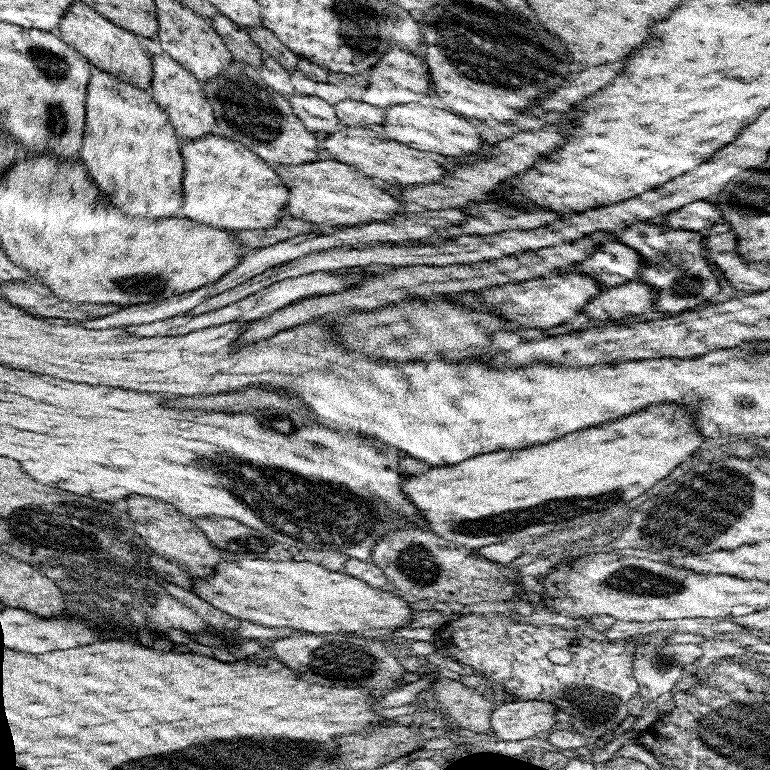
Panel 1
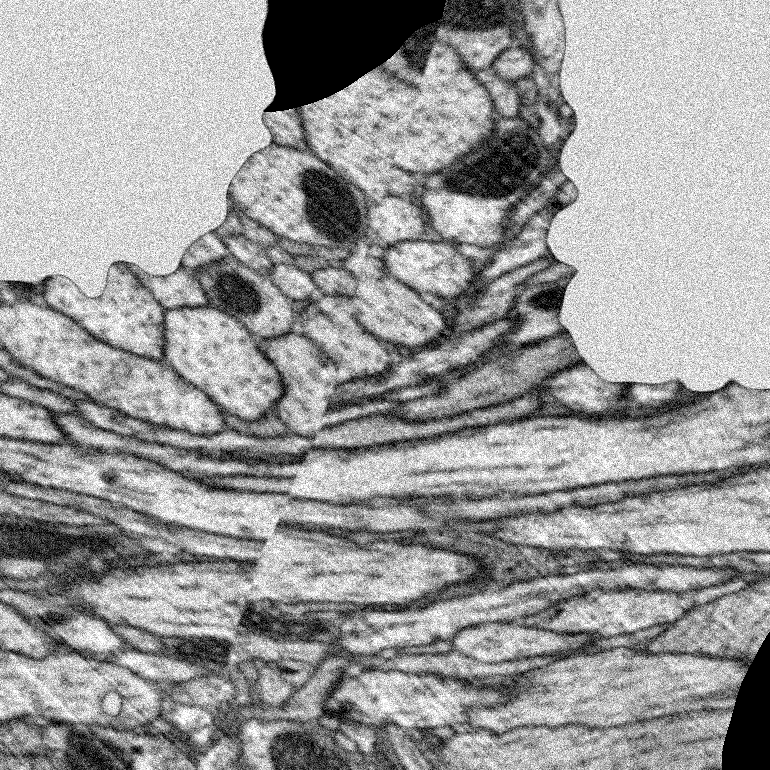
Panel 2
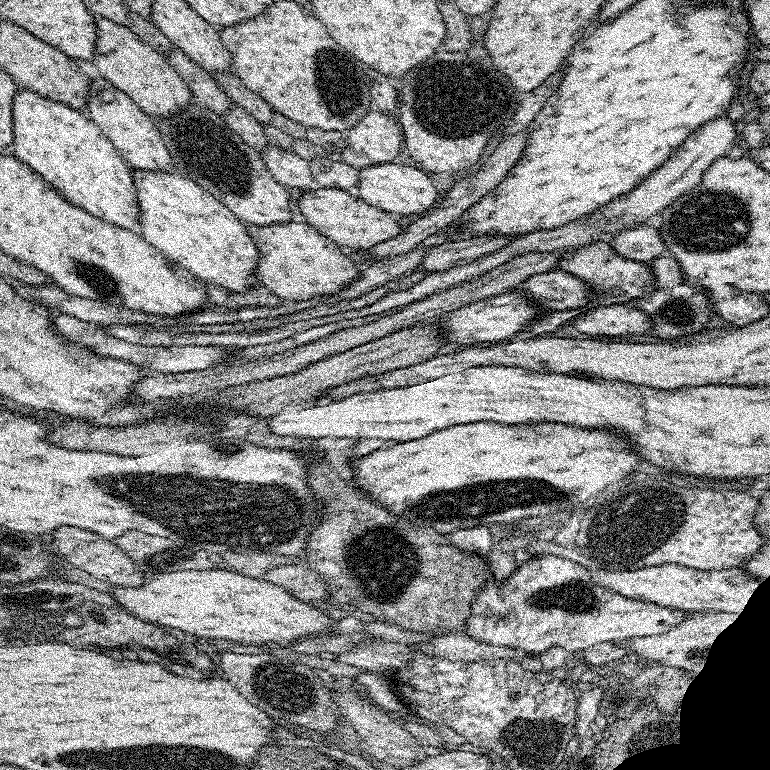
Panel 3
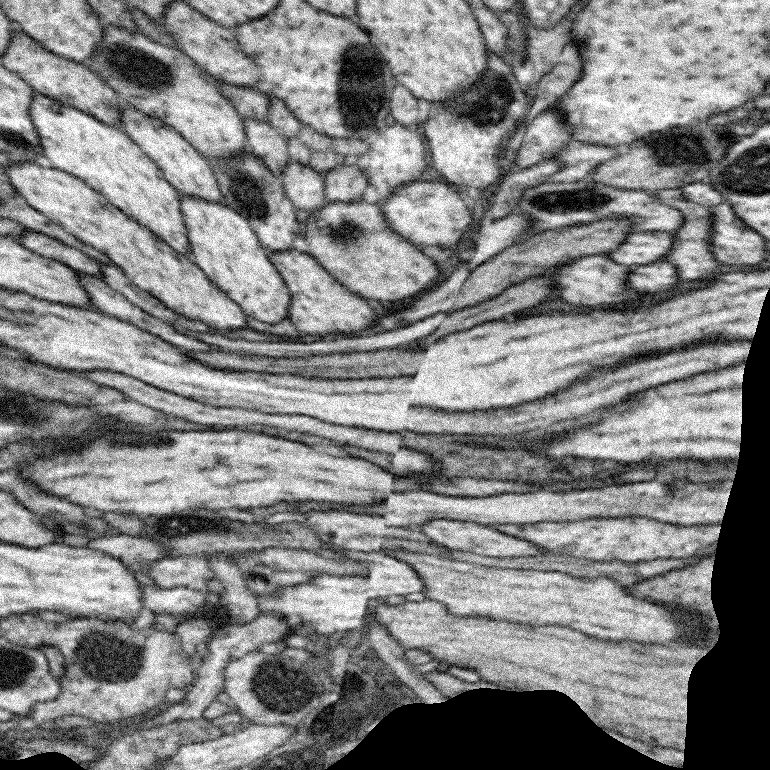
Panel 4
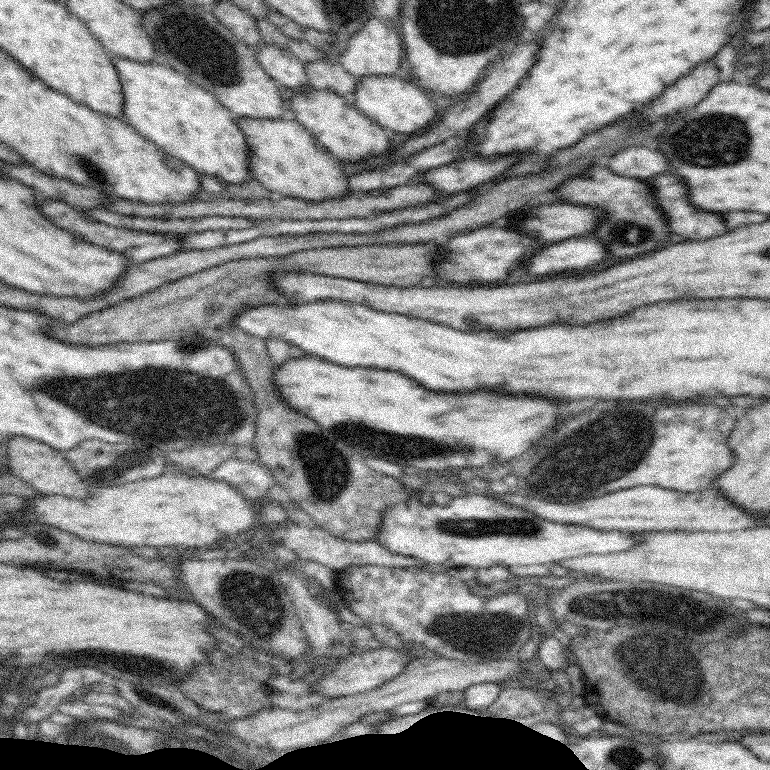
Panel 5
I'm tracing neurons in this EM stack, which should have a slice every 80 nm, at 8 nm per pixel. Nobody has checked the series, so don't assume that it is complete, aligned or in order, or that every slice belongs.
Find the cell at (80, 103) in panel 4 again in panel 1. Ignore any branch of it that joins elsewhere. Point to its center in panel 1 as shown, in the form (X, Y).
(107, 45)

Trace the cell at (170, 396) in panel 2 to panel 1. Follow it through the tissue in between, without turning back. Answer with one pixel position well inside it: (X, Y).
(159, 262)

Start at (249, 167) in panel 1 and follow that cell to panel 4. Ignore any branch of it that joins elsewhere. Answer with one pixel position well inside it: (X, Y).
(230, 254)

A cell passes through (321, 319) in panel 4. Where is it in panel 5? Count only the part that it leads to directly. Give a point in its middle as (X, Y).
(288, 160)

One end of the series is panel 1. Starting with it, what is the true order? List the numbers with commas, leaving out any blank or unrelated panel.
1, 3, 5, 2, 4

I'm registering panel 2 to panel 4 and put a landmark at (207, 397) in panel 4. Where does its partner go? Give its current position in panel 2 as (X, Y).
(192, 522)

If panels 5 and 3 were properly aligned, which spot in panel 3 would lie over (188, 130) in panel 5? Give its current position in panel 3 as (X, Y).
(210, 249)

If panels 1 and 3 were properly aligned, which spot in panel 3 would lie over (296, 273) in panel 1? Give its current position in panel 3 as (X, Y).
(238, 339)

